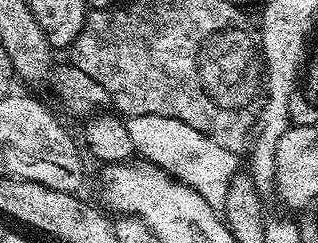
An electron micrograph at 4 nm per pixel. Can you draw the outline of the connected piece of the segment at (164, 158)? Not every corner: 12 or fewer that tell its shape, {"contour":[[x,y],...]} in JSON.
{"contour":[[167,116],[126,117],[136,153],[224,207],[238,155]]}

